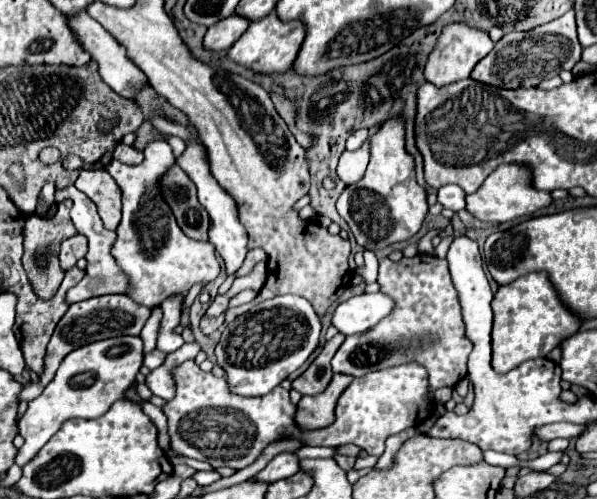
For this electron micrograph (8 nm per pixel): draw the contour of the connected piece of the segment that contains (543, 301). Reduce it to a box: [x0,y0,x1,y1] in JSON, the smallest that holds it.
[491,273,581,373]

